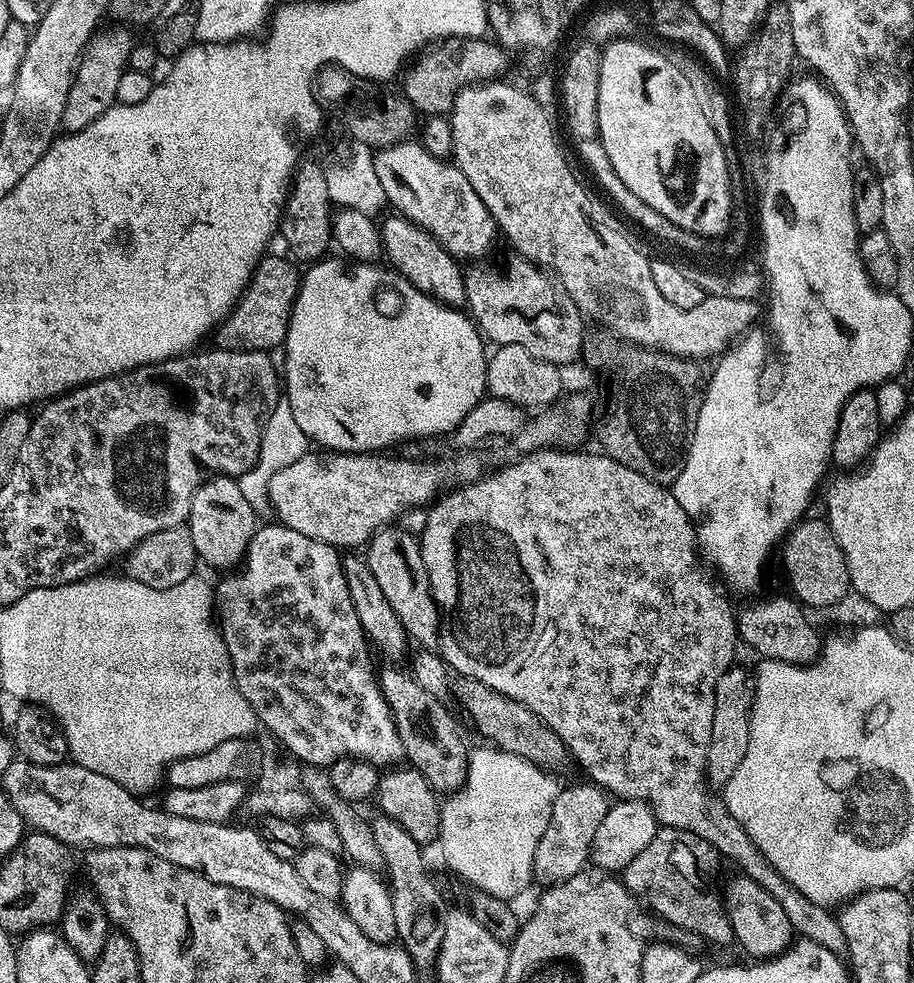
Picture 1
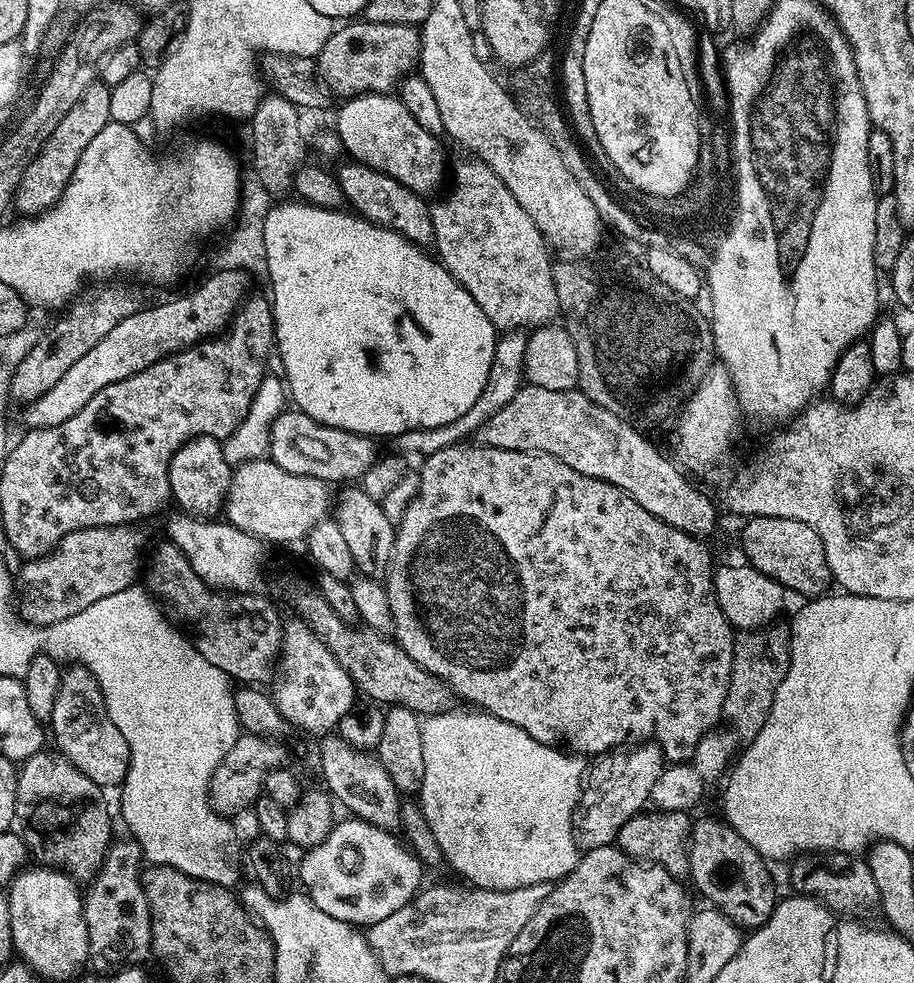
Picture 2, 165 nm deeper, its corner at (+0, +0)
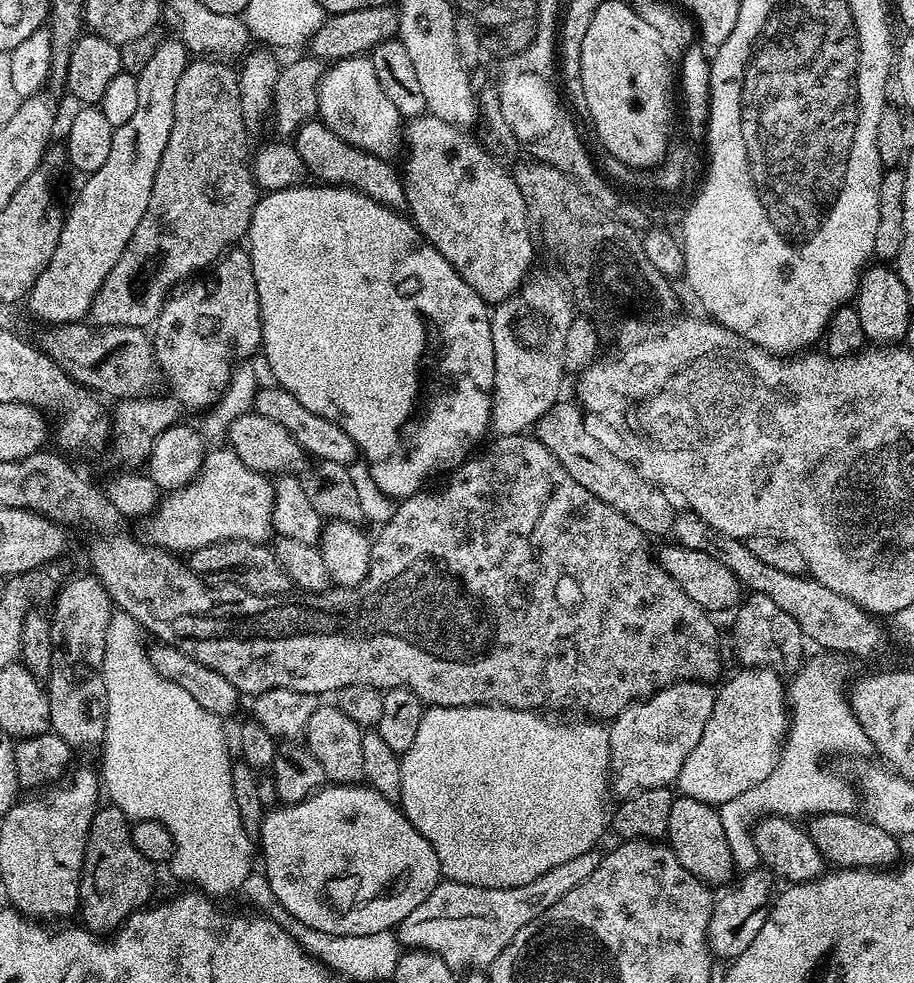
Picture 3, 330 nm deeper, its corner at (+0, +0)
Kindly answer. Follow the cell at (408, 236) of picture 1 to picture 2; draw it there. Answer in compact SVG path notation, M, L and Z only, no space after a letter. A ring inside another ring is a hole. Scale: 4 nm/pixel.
M347 162L338 168L338 179L347 207L371 224L397 232L417 246L435 245L434 222L429 201L419 192L411 192L400 182L359 162ZM428 244L428 245L426 245Z

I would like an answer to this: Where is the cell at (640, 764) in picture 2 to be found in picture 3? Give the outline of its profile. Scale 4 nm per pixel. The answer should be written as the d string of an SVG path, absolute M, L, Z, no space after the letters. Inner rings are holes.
M683 680L659 688L622 710L608 728L610 738L610 788L620 798L651 788L675 785L682 762L698 746L716 703L715 689L705 681Z

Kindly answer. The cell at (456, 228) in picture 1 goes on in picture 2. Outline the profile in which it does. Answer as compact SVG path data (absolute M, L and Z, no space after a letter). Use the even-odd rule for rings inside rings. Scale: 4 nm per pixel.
M369 94L367 96L354 96L343 101L340 113L336 116L334 131L340 138L343 151L349 152L353 161L370 166L382 174L397 180L406 186L411 192L429 194L440 183L445 183L446 168L444 172L444 148L440 145L441 141L437 137L431 136L414 118L410 118L410 113L406 106L392 94Z

